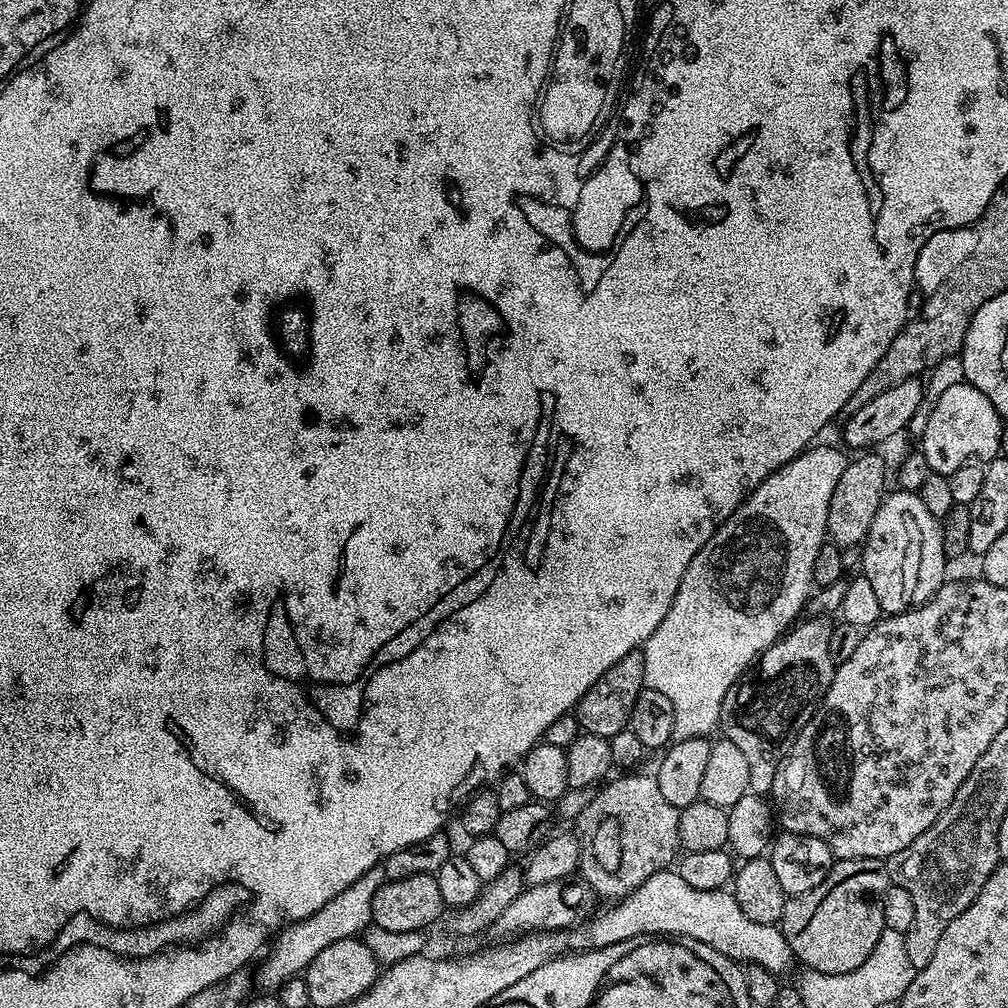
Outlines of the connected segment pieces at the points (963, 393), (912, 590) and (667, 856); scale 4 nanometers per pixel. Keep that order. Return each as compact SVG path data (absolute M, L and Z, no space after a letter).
M967 382L952 384L940 392L928 421L924 424L922 451L932 471L940 476L955 477L959 468L971 460L987 462L1000 455L1000 430L1002 421L998 410L981 390Z
M903 490L889 491L884 501L878 506L878 514L874 514L874 522L870 522L868 537L862 545L863 552L859 567L862 575L868 579L871 588L878 597L881 613L895 614L906 612L913 606L927 602L938 589L946 583L944 576L944 533L941 521L926 506L922 506L922 498L915 492Z
M620 774L617 780L609 779L595 793L586 810L582 810L574 821L574 831L580 840L579 879L583 880L595 895L597 892L602 899L608 900L604 902L623 900L638 886L642 886L646 878L665 871L671 865L668 863L675 858L676 852L681 851L678 838L680 809L670 806L670 802L662 798L662 790L658 790L655 775L636 775L640 774Z

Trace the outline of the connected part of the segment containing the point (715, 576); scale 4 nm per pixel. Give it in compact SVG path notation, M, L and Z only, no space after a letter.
M809 446L800 455L795 456L786 466L782 466L774 474L770 474L762 481L753 492L746 497L741 504L716 528L716 533L694 554L694 562L686 566L686 574L682 574L682 586L678 586L678 594L674 594L674 602L670 610L666 610L666 618L658 622L658 630L650 634L650 638L642 645L645 656L645 685L654 690L659 690L670 698L674 706L674 730L673 737L676 740L686 738L708 738L717 731L720 722L720 707L726 698L726 690L730 690L735 684L739 684L742 677L755 665L758 657L762 655L774 641L780 639L798 617L805 611L808 597L814 592L812 575L814 574L814 558L818 558L818 550L826 543L828 527L826 526L826 514L830 514L830 498L834 498L834 486L838 486L838 478L842 478L842 470L846 470L849 462L847 455L843 456L836 448L816 448Z

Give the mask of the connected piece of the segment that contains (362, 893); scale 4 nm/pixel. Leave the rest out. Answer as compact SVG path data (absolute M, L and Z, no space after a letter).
M383 867L371 868L369 872L362 874L362 878L358 878L358 882L346 886L342 894L330 898L330 902L326 902L322 910L318 910L310 918L298 921L297 924L281 928L271 941L272 953L265 958L260 973L255 973L255 983L264 987L261 989L276 990L288 979L299 977L304 969L310 966L310 962L314 962L314 958L318 958L318 954L322 954L322 950L330 946L330 942L359 937L364 929L372 924L374 894L378 894L384 883L386 879Z

